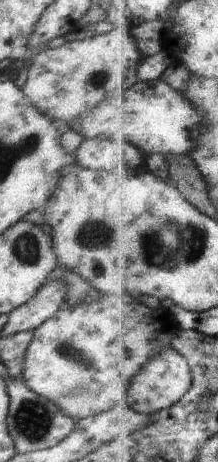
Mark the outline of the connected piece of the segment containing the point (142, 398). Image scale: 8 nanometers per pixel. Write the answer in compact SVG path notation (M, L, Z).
M164 349L162 357L159 351L145 369L146 371L142 370L138 374L138 379L134 379L132 397L130 397L130 407L144 414L156 415L158 411L169 409L181 402L192 389L195 380L189 359L186 359L186 356L176 349Z

